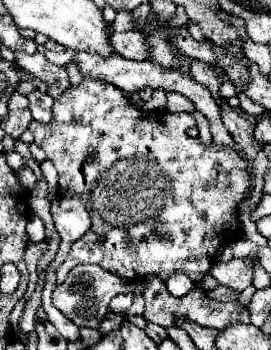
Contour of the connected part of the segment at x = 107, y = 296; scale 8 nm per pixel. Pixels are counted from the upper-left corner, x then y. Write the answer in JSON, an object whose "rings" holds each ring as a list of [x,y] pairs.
{"rings":[[[81,264],[75,266],[69,276],[65,278],[63,284],[59,284],[53,292],[53,302],[55,306],[69,318],[73,320],[77,326],[91,326],[91,328],[99,328],[101,320],[105,318],[105,314],[109,312],[109,302],[113,296],[117,294],[125,294],[125,292],[133,292],[137,286],[137,282],[127,282],[123,278],[119,278],[117,274],[111,274],[107,270],[103,270],[97,264]]]}

